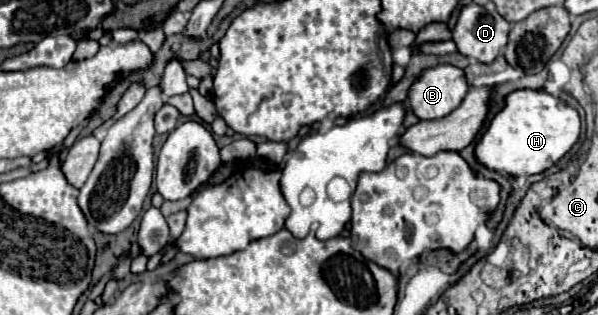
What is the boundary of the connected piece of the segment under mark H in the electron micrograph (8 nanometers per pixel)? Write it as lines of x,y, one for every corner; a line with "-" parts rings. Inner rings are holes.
521,89
505,99
505,107
491,119
483,137
475,147
477,161
487,169
507,175
537,175
551,169
563,159
581,135
581,119
577,109
545,91

